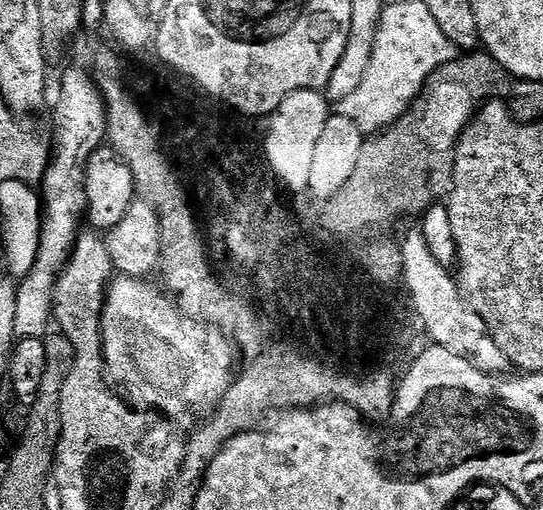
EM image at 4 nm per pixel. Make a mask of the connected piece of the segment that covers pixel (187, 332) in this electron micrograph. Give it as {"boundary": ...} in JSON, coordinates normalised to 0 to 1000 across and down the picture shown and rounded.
{"boundary":[[[214,539],[201,557],[184,627],[192,675],[192,729],[197,745],[238,788],[293,806],[324,829],[331,829],[337,818],[357,816],[359,810],[389,812],[403,798],[431,749],[427,684],[413,669],[383,669],[385,647],[374,635],[339,622],[324,604],[322,590],[300,565],[287,555],[278,559],[280,555],[263,543]]]}

